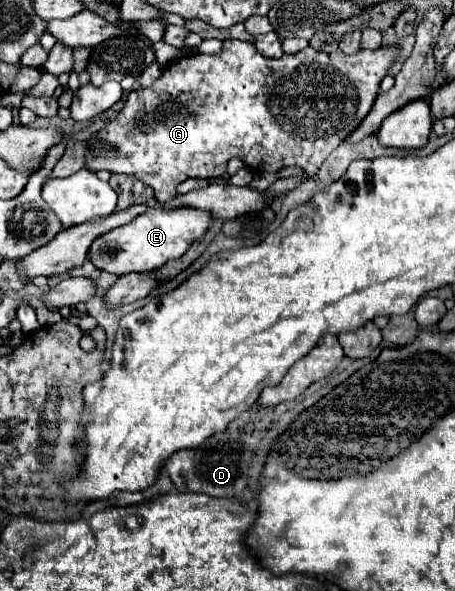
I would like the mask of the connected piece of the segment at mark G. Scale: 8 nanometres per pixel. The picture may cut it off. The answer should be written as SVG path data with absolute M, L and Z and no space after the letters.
M225 40L223 42L223 48L221 52L217 54L193 54L193 56L185 56L185 58L179 58L177 62L169 64L163 74L159 76L159 80L149 86L149 88L139 88L139 90L133 90L129 92L127 100L125 100L125 106L123 110L119 112L117 120L113 120L101 134L97 134L99 138L91 138L87 144L89 144L89 156L87 156L87 168L91 168L93 172L97 170L109 170L113 174L131 174L135 176L137 180L141 180L143 184L151 186L155 190L155 198L157 202L165 204L169 200L175 198L177 194L177 184L181 184L183 180L187 178L217 178L217 176L223 176L225 170L227 170L227 162L231 158L239 158L247 168L253 168L257 172L279 172L281 168L289 168L289 166L299 166L305 170L307 176L313 176L323 160L339 146L339 142L343 142L357 126L359 122L369 114L373 102L375 102L375 96L379 92L379 82L387 76L389 68L393 66L393 62L397 60L397 56L401 54L401 46L399 44L391 44L391 46L381 46L377 50L359 50L355 54L345 54L341 50L335 50L331 54L325 54L325 52L319 52L319 50L313 50L311 46L307 46L303 52L297 52L295 56L281 56L279 60L271 60L271 58L265 58L261 56L253 44L249 42L241 42L241 40Z

